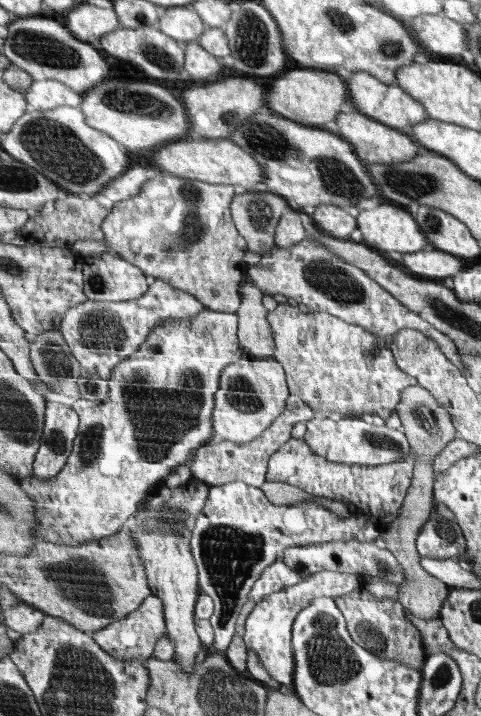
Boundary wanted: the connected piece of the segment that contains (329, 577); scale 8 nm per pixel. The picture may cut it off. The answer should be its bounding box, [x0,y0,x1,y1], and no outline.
[244,571,364,694]

